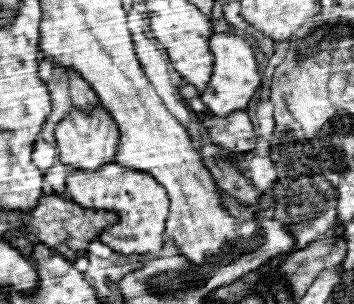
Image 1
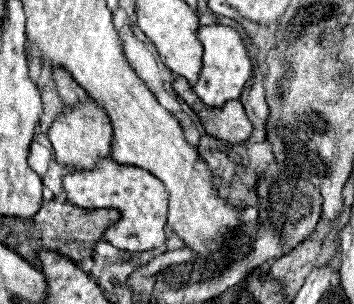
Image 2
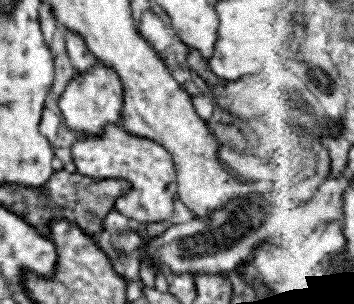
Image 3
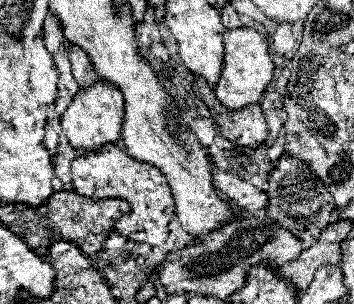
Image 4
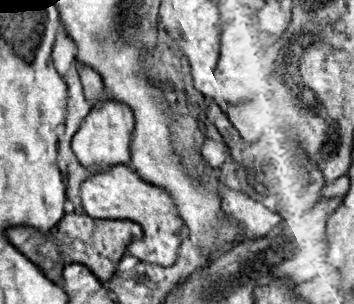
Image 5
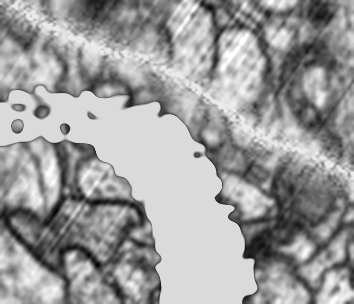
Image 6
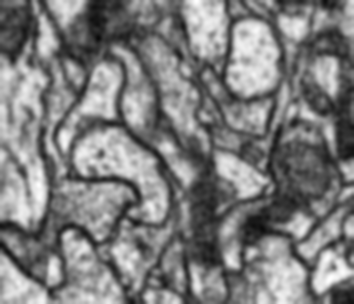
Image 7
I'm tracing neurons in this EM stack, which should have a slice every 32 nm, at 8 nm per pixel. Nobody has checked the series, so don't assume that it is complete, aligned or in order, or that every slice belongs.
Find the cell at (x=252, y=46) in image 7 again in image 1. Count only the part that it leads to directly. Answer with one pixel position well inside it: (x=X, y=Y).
(x=234, y=81)

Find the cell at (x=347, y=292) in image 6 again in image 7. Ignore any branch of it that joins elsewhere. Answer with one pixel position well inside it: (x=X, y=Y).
(x=332, y=268)

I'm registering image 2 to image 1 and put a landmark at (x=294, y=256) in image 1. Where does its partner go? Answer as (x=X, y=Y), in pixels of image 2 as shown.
(x=280, y=263)

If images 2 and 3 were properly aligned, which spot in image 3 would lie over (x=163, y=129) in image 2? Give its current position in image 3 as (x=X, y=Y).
(x=175, y=101)

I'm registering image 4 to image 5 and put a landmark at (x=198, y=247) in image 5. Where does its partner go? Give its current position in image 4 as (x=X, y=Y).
(x=187, y=225)

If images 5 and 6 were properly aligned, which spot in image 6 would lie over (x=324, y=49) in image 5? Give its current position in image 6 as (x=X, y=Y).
(x=326, y=66)

